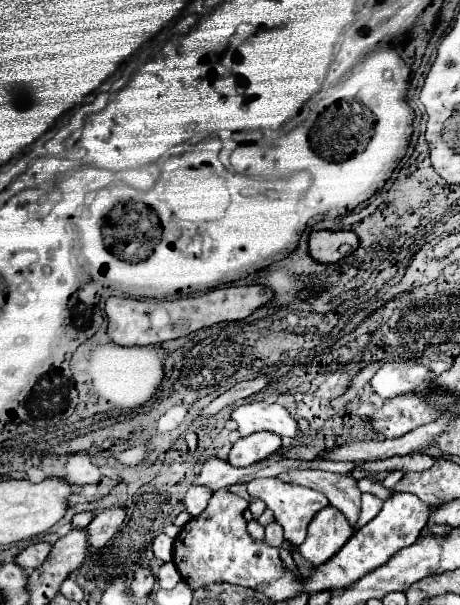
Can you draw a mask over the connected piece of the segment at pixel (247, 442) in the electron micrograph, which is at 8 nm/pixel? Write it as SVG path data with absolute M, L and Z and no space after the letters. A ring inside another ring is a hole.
M256 431L248 437L238 439L228 455L228 461L236 467L246 467L262 461L266 455L276 453L282 447L282 437L270 431Z

